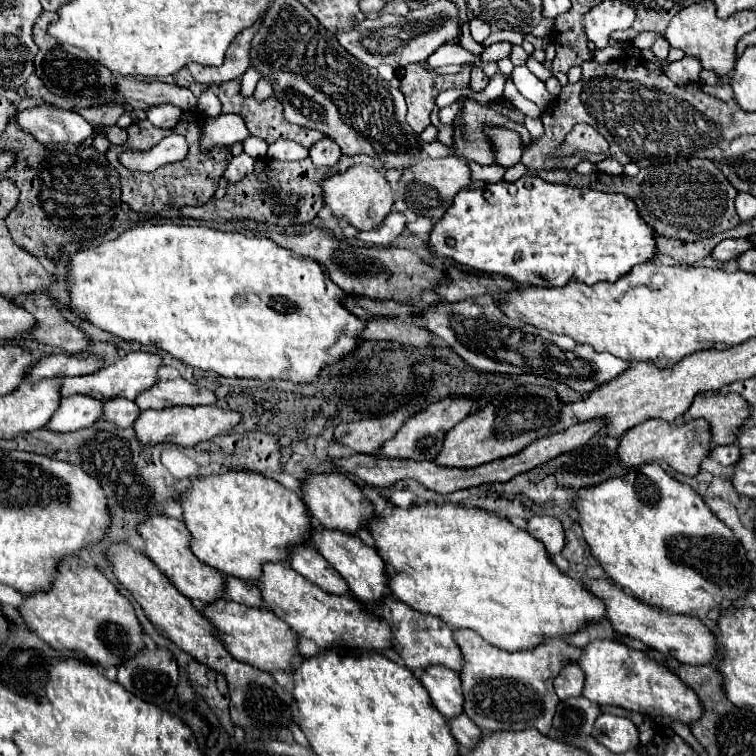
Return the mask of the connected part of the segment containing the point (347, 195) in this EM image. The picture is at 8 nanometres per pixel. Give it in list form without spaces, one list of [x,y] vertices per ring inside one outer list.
[[[353,166],[343,174],[335,174],[321,182],[323,200],[333,210],[337,218],[343,218],[347,224],[357,230],[373,230],[383,222],[383,218],[393,210],[393,190],[385,176],[371,166]]]

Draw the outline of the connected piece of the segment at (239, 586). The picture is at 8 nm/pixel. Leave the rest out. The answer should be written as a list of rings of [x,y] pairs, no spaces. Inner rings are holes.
[[[223,576],[223,580],[225,580],[225,598],[245,606],[263,606],[259,588],[253,582],[245,582],[235,576]]]

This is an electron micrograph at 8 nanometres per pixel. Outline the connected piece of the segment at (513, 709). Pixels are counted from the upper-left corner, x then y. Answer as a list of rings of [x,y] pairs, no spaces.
[[[455,630],[455,642],[463,652],[463,670],[459,674],[465,698],[463,712],[483,732],[535,728],[541,734],[549,734],[559,704],[553,680],[563,666],[581,658],[581,648],[567,644],[563,638],[547,638],[535,650],[507,652],[483,642],[473,630]]]

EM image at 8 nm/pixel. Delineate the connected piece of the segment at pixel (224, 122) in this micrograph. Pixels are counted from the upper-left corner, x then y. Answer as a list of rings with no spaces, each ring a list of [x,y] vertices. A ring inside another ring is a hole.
[[[225,114],[217,118],[207,118],[203,124],[201,144],[205,150],[213,146],[231,146],[249,138],[249,130],[239,114]]]

